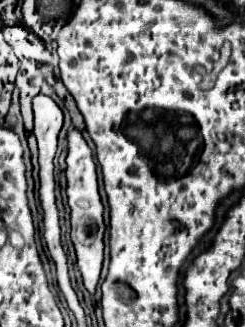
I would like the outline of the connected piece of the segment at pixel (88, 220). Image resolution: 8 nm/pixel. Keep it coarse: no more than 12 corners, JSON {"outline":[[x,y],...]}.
{"outline":[[67,136],[71,242],[93,294],[103,266],[103,204],[93,152]]}

